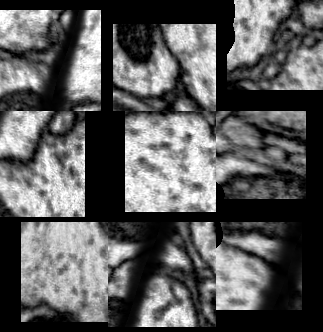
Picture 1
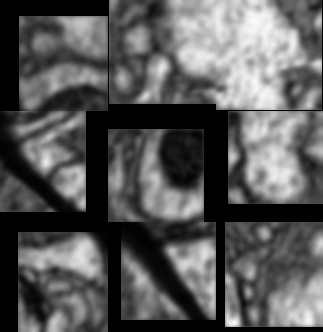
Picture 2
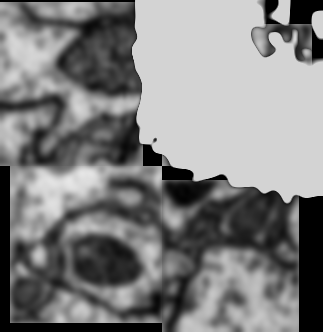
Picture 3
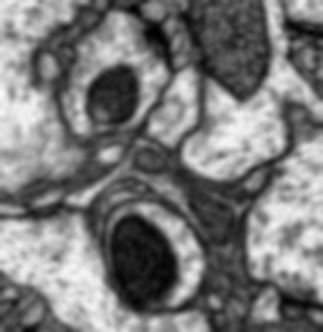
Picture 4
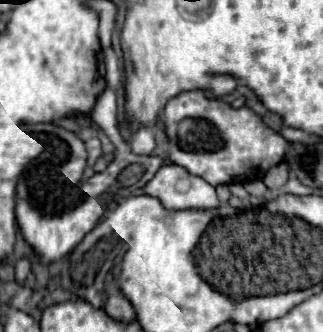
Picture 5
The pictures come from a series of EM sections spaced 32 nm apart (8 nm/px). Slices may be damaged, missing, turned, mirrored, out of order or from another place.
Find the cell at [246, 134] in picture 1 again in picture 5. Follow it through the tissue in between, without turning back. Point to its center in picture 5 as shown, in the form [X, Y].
[277, 177]

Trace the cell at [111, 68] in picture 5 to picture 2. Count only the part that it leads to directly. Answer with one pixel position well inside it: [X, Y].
[137, 46]

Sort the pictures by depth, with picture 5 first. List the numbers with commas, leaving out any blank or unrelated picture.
5, 4, 3, 2, 1

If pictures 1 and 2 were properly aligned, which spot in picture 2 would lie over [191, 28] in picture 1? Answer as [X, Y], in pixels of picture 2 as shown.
[266, 123]

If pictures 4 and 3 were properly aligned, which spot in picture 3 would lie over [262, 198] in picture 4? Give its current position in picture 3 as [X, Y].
[269, 264]

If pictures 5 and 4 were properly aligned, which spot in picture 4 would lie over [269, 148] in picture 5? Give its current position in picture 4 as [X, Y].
[121, 25]

